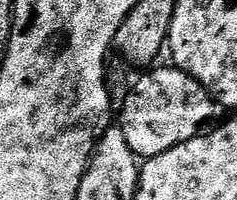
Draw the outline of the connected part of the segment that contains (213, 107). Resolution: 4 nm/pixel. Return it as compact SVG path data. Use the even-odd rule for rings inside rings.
M175 68L159 74L155 70L141 73L144 75L137 80L124 111L118 114L118 127L140 160L162 156L162 152L170 152L170 148L194 140L213 125L212 117L218 112L216 99L198 80Z

